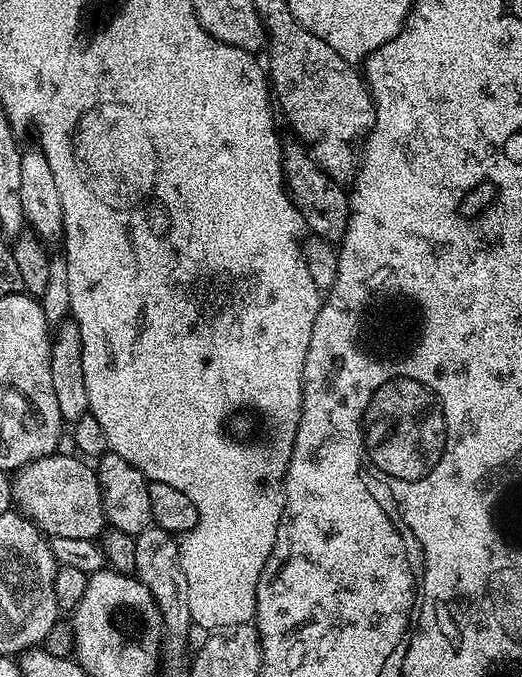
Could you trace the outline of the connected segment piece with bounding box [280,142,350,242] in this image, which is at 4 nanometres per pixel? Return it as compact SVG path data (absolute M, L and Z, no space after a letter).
M299 142L285 143L280 153L282 170L284 171L284 186L288 189L288 196L294 202L298 214L304 219L305 229L309 233L321 236L324 240L339 242L346 234L348 213L350 211L350 196L345 185L329 178L314 162L314 158L307 148Z

